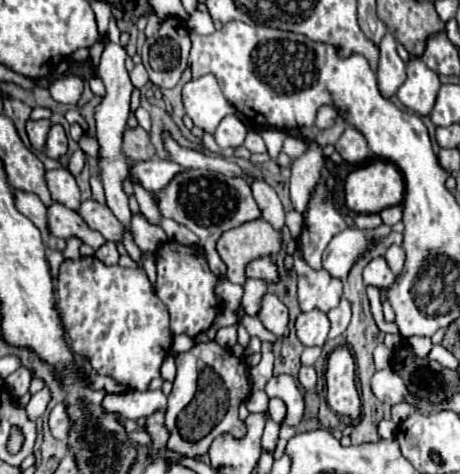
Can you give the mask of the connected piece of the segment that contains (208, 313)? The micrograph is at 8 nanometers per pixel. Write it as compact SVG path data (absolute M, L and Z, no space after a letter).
M170 242L170 244L160 246L160 250L156 254L156 268L158 268L158 280L156 280L158 292L156 294L170 310L172 332L188 334L192 338L200 332L206 332L216 318L214 284L218 280L210 272L206 258L194 246Z

